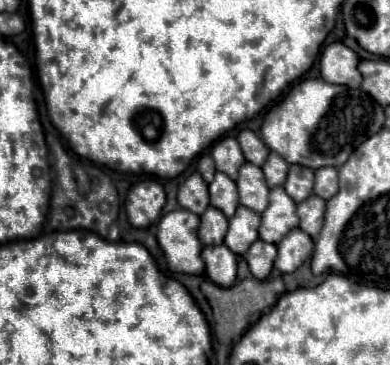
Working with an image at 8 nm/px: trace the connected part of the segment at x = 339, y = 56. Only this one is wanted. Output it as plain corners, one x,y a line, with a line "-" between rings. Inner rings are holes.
341,41
331,43
321,53
321,77
329,83
349,85
351,89
359,89
363,81
357,69
359,61
361,61
359,55

